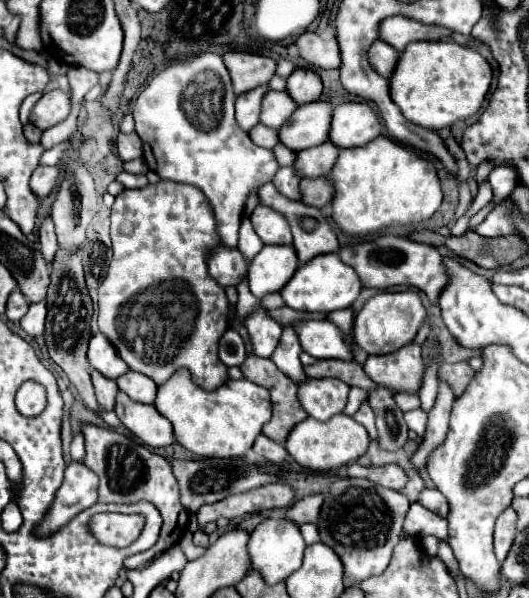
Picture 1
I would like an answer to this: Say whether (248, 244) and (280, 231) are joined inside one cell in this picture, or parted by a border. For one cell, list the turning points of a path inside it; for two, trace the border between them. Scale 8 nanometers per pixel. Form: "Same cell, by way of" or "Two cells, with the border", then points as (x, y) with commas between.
Two cells, with the border (250, 217), (253, 230), (255, 230), (257, 236), (259, 236), (261, 242), (263, 242), (264, 245)

